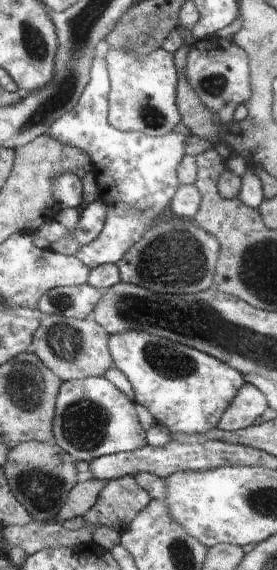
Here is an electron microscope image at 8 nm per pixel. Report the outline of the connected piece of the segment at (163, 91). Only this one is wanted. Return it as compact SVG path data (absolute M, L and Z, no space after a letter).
M109 48L106 52L106 68L110 78L108 93L108 122L119 131L142 132L152 137L168 136L180 124L177 106L178 71L176 55L159 48L140 58L129 48Z

